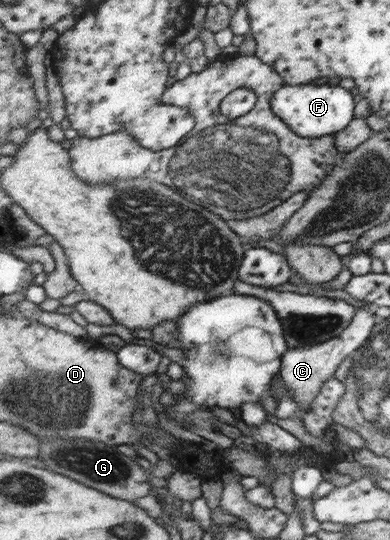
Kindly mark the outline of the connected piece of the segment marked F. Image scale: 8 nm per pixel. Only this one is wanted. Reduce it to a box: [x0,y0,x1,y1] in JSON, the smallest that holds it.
[271,82,353,138]

